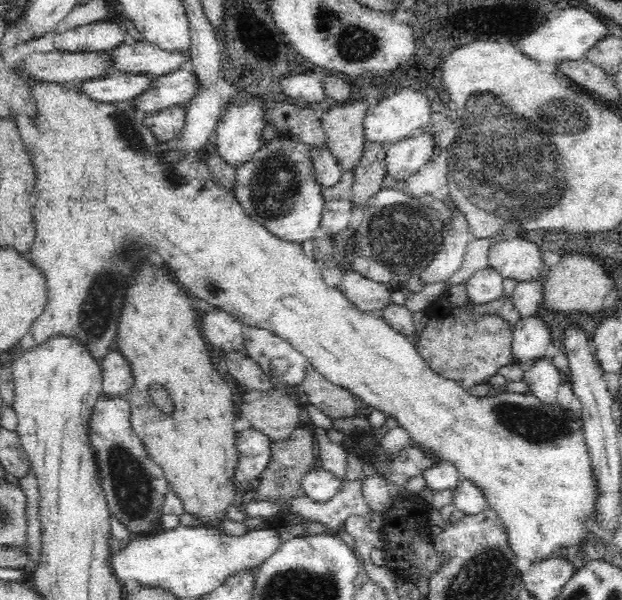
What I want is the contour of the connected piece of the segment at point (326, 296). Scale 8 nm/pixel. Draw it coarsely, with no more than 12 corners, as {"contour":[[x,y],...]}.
{"contour":[[26,78],[48,302],[101,361],[139,263],[269,328],[485,493],[591,541],[581,413],[475,396],[131,100]]}

